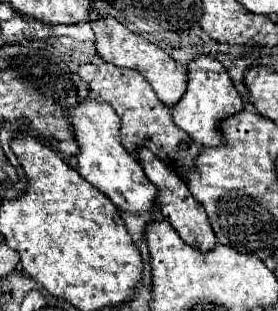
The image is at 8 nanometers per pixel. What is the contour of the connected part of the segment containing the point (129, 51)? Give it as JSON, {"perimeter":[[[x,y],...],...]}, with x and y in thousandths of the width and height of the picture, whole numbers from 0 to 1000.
{"perimeter":[[[367,55],[345,74],[331,74],[331,93],[345,106],[345,164],[367,190],[381,190],[403,209],[424,215],[453,215],[453,222],[482,222],[496,228],[518,254],[540,260],[554,299],[568,305],[568,318],[604,338],[626,344],[655,305],[669,299],[669,235],[640,215],[640,203],[597,177],[568,145],[525,132],[518,119],[496,119],[489,106],[460,100],[439,74],[424,74],[410,55]]]}

